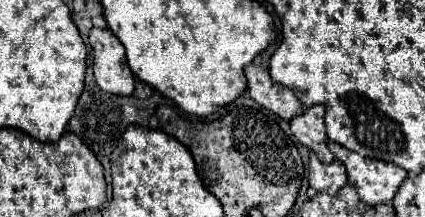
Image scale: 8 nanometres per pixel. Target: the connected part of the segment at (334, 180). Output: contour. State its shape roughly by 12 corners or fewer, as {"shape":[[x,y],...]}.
{"shape":[[315,153],[309,161],[309,185],[335,195],[345,185],[339,161],[321,163]]}

